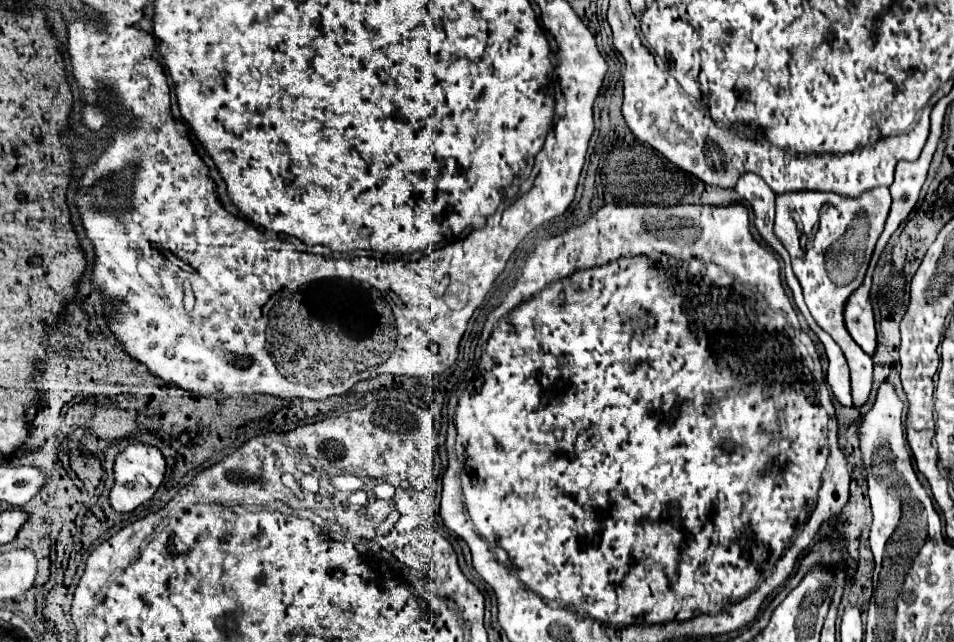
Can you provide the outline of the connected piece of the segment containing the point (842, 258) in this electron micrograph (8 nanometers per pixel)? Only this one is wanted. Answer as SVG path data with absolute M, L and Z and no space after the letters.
M879 186L863 192L855 200L835 196L833 192L783 192L777 196L775 236L787 248L793 272L803 288L805 304L815 322L841 346L851 368L853 406L863 406L871 392L873 362L849 336L843 324L847 296L863 282L875 242L883 232L891 206L889 188Z

